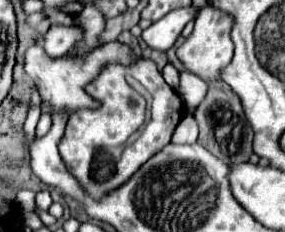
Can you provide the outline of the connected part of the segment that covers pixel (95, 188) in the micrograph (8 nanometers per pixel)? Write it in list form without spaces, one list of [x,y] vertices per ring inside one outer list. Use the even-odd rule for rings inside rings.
[[[137,60],[133,66],[119,66],[119,64],[111,64],[107,66],[89,86],[87,92],[97,96],[101,100],[101,106],[97,110],[77,110],[65,128],[65,136],[59,144],[59,154],[65,160],[69,172],[85,186],[85,190],[93,196],[93,198],[101,198],[103,194],[107,194],[109,190],[115,190],[117,186],[121,186],[121,182],[127,182],[129,176],[139,170],[139,166],[143,162],[147,162],[153,154],[157,154],[163,146],[167,146],[171,142],[173,130],[179,124],[181,116],[183,116],[183,106],[181,100],[177,96],[177,92],[163,80],[161,72],[157,70],[155,62],[151,60]],[[147,98],[151,98],[151,118],[147,116]],[[109,158],[107,162],[113,166],[113,172],[107,178],[99,178],[95,172],[99,168],[99,162]]]

